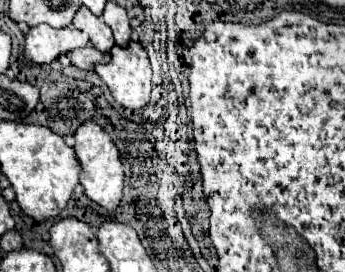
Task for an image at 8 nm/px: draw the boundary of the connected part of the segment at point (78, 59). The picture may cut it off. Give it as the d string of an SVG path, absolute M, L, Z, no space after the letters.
M93 46L76 49L74 52L68 52L66 56L70 58L71 64L84 70L90 70L98 64L106 64L111 60L110 53L100 52Z

